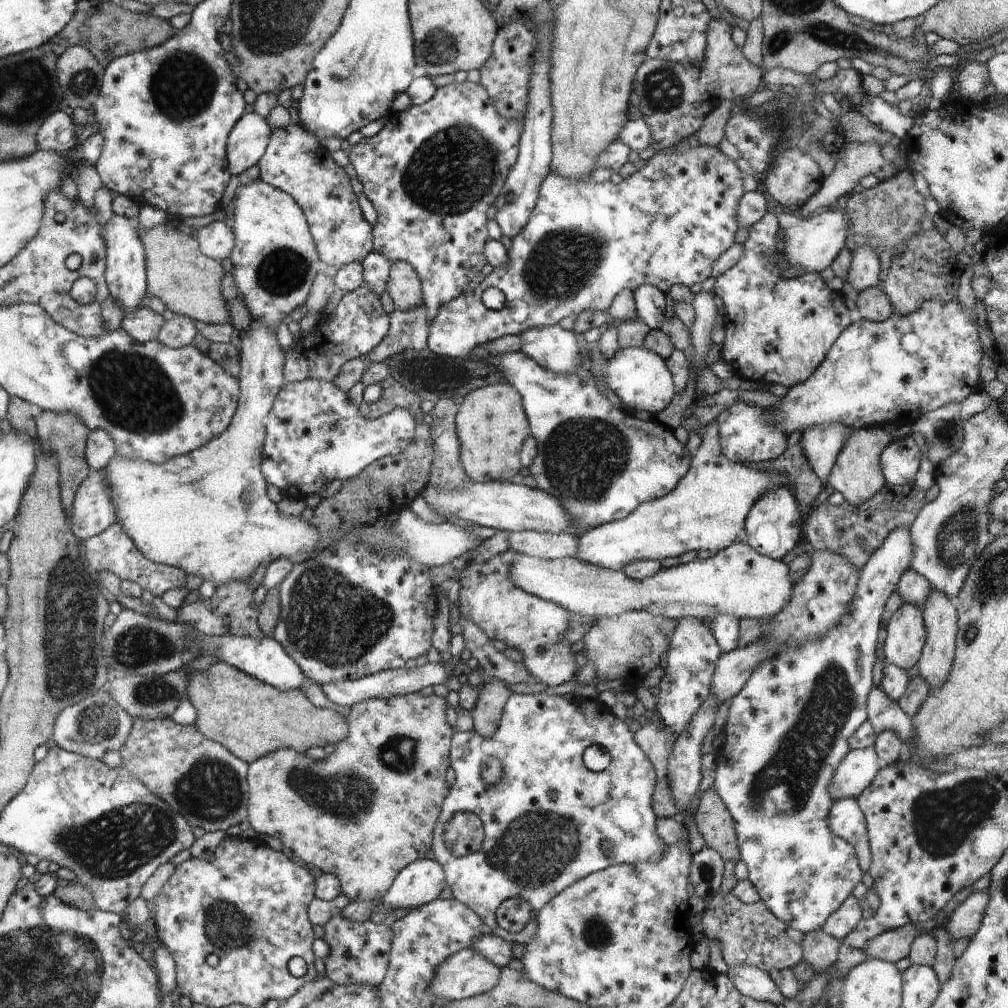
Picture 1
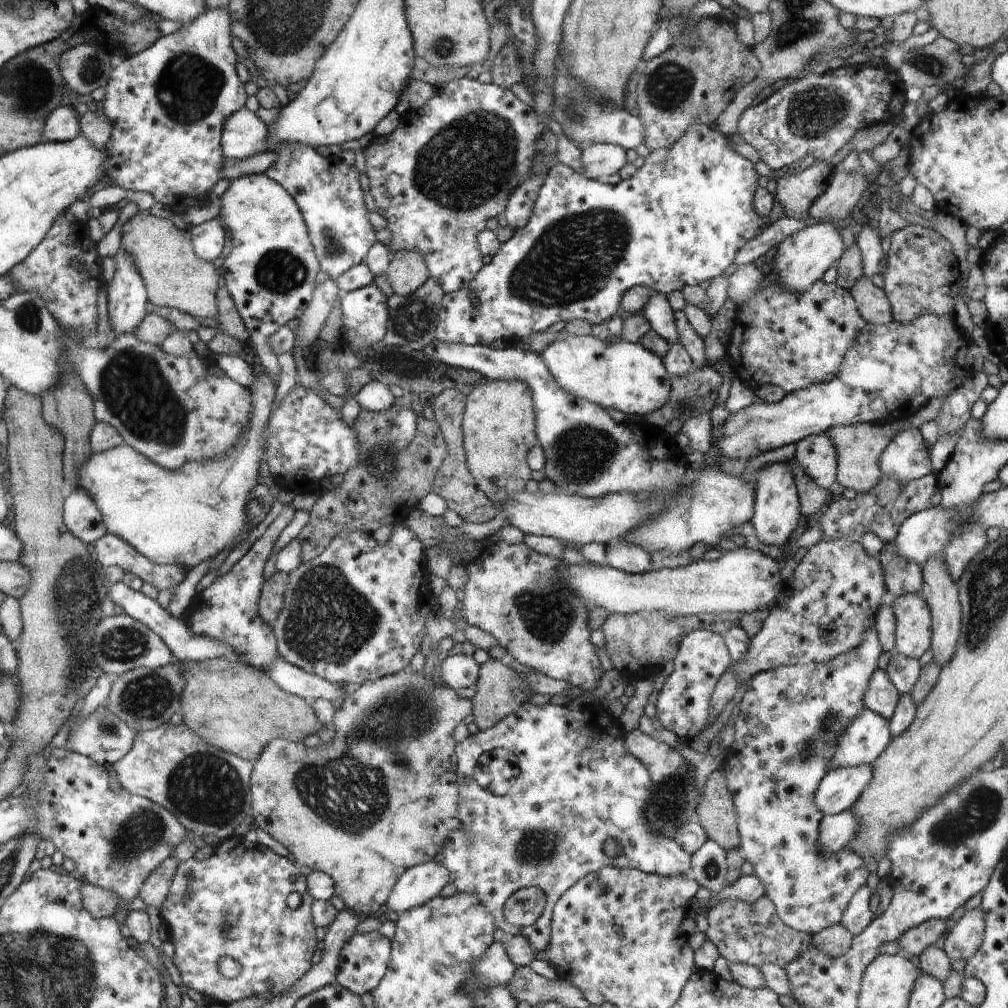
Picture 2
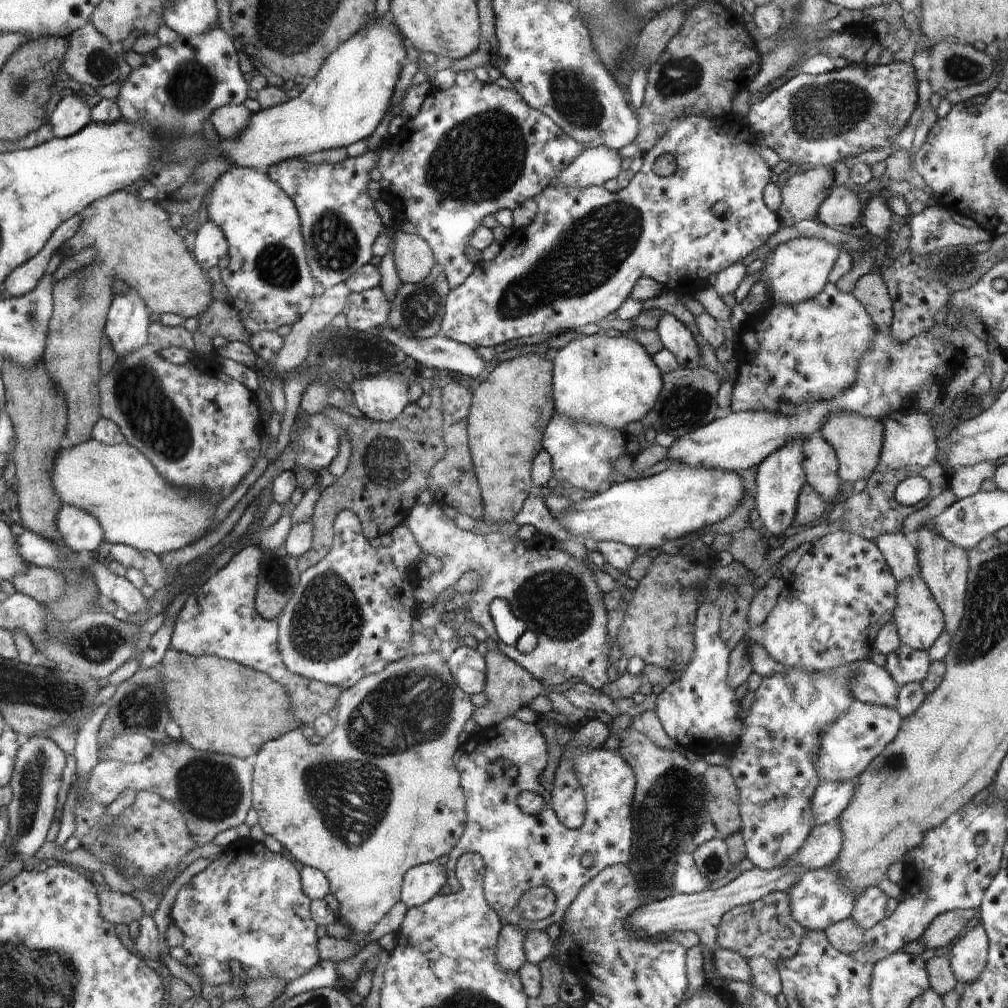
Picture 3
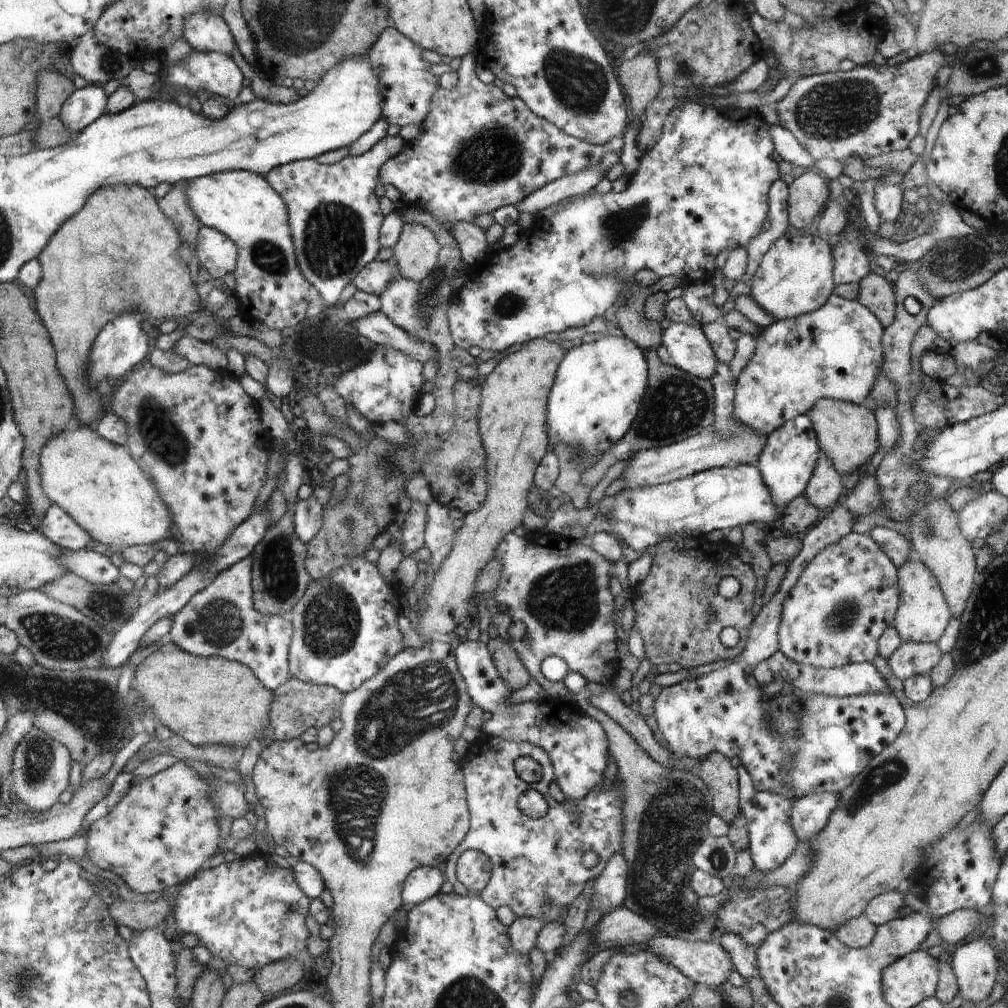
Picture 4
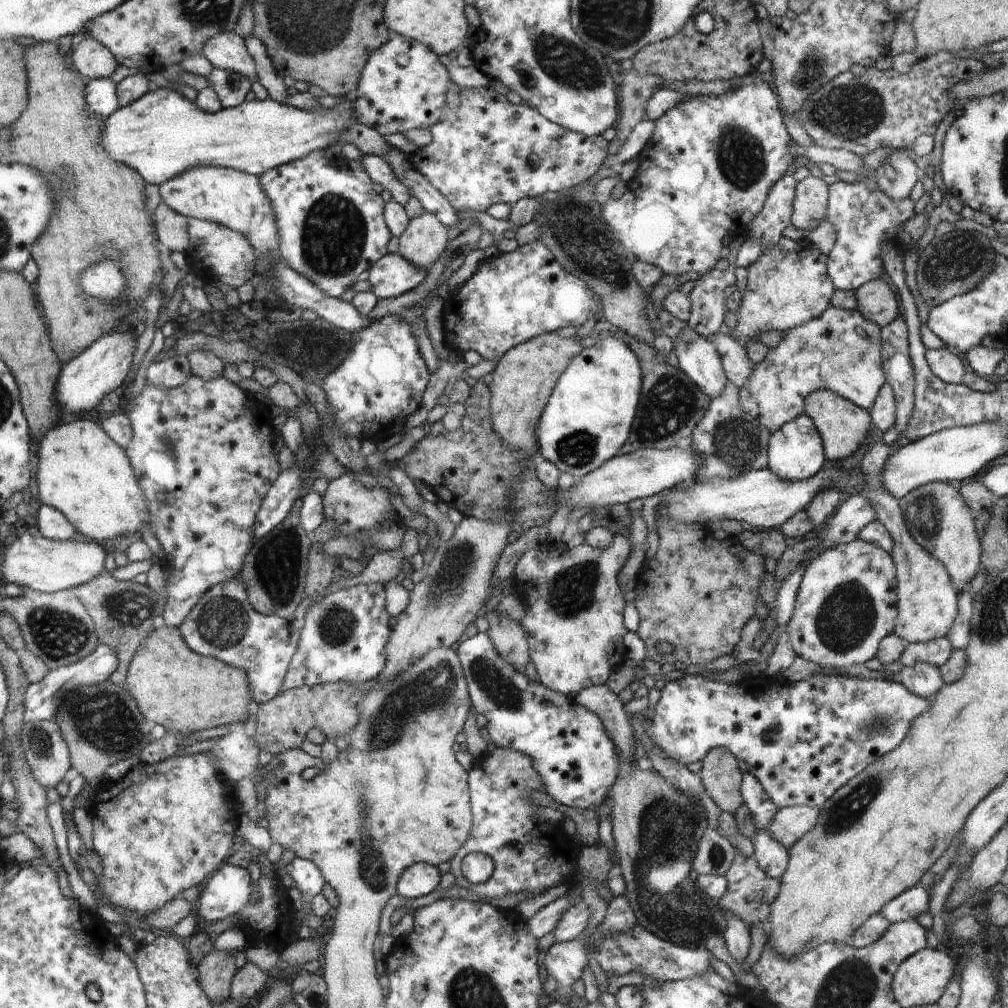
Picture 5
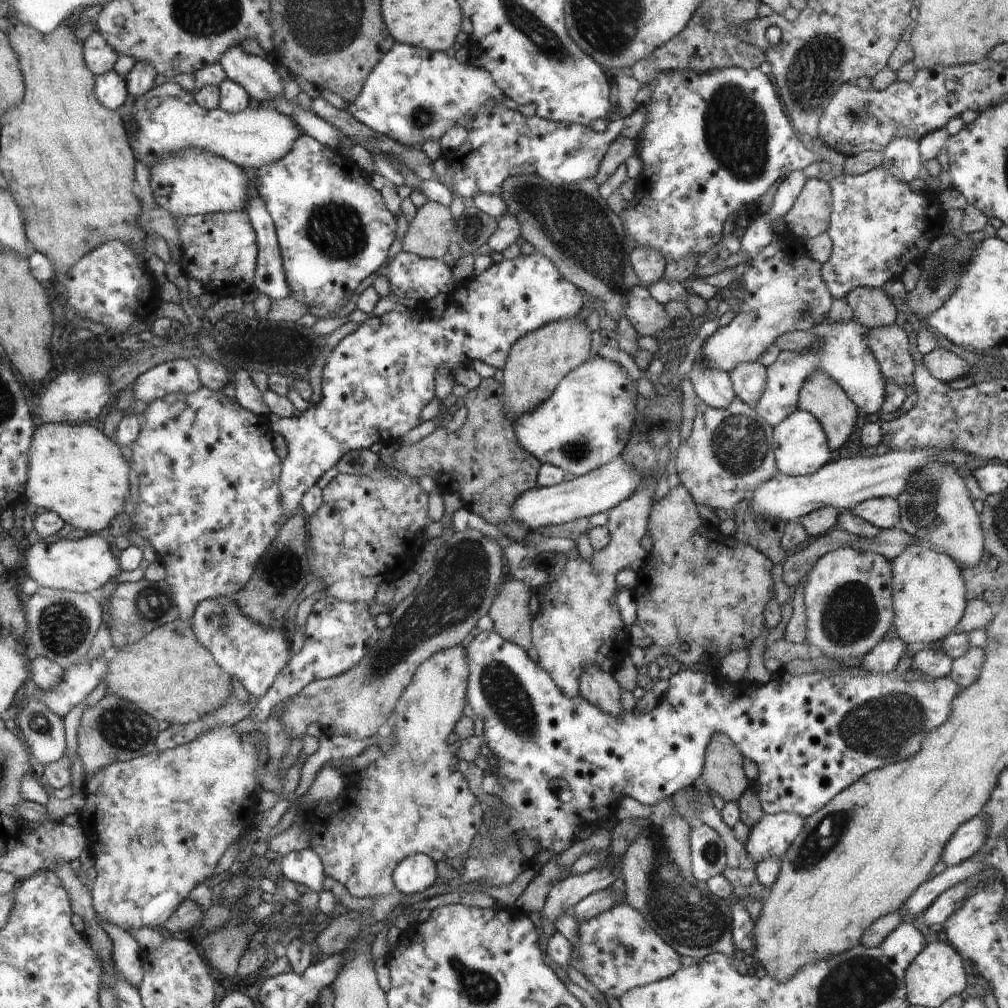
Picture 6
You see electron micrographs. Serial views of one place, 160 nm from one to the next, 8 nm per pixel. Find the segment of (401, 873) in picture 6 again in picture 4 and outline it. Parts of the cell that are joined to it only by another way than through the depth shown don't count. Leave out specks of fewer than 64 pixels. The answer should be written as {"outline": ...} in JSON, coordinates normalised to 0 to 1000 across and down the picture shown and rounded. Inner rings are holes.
{"outline":[[[412,861],[404,869],[404,875],[401,876],[400,894],[402,901],[407,902],[409,899],[435,888],[440,874],[440,869],[433,861]]]}

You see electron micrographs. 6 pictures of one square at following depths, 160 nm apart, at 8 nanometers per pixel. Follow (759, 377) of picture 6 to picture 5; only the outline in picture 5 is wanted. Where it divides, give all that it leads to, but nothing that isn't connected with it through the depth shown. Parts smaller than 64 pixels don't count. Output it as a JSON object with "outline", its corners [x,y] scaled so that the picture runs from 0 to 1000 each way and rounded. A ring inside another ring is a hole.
{"outline":[[[710,329],[704,339],[712,348],[719,372],[730,385],[737,386],[743,381],[748,362],[742,355],[741,347],[724,331],[717,332]]]}

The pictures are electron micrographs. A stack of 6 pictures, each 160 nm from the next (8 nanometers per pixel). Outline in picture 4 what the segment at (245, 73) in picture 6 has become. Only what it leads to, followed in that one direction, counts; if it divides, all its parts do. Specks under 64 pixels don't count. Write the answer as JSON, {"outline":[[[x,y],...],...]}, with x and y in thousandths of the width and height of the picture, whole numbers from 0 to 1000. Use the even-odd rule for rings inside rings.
{"outline":[[[205,13],[184,21],[183,38],[192,51],[220,53],[227,57],[236,46],[225,21],[218,15]]]}

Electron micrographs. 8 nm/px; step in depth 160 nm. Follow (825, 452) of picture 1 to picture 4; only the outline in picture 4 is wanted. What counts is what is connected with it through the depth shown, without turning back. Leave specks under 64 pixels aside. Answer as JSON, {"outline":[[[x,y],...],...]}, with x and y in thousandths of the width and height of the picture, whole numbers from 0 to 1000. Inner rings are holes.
{"outline":[[[813,450],[808,468],[802,477],[797,490],[813,506],[821,502],[832,500],[833,491],[839,485],[835,482],[832,468],[826,463],[825,457],[817,450]]]}

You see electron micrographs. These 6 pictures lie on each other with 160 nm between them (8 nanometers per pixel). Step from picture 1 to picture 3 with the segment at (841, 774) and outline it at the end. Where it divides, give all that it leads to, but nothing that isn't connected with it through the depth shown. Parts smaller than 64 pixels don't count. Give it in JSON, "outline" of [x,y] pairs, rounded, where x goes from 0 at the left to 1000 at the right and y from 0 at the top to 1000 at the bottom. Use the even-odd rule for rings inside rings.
{"outline":[[[851,772],[845,775],[813,775],[805,794],[810,818],[823,816],[832,812],[843,798]]]}

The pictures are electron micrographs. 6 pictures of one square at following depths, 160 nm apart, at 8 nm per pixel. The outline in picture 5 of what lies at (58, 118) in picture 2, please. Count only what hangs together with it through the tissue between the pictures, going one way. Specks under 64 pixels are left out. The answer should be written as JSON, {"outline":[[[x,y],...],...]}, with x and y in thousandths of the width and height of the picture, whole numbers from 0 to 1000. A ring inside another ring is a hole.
{"outline":[[[109,76],[100,78],[90,78],[85,84],[84,98],[86,108],[97,114],[101,119],[105,119],[109,114],[119,107],[117,83],[113,82]]]}

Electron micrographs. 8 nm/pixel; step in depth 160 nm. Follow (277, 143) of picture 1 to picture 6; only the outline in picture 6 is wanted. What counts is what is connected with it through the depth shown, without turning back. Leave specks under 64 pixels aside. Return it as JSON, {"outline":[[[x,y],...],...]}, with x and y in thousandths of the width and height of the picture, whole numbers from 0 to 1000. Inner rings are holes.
{"outline":[[[304,132],[297,135],[284,155],[253,169],[255,189],[270,215],[281,267],[289,295],[307,305],[313,315],[331,315],[343,300],[343,292],[351,290],[355,282],[373,270],[385,256],[391,240],[393,218],[379,196],[378,189],[367,184],[356,163],[337,155],[336,150],[323,149]]]}

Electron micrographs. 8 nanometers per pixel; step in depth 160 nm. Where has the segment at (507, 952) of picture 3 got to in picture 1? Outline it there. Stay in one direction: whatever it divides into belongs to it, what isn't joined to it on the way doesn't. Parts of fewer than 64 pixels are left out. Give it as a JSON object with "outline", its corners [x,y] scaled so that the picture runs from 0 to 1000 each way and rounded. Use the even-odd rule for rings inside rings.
{"outline":[[[464,940],[448,947],[438,957],[436,957],[434,968],[430,971],[426,981],[441,993],[455,993],[487,983],[494,976],[496,966],[496,958],[484,952],[484,949],[476,946],[476,943]]]}

